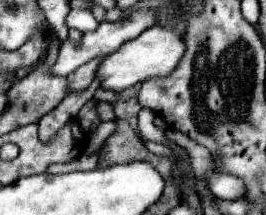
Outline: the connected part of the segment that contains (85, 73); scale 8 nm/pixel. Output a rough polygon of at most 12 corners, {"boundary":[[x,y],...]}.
{"boundary":[[92,59],[68,77],[68,93],[92,83],[102,59]]}

